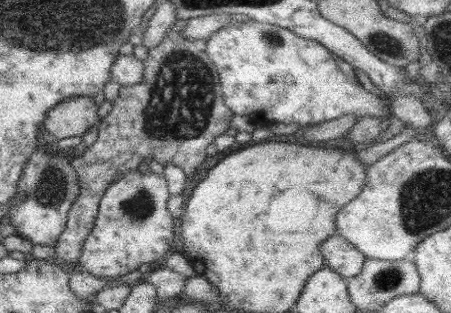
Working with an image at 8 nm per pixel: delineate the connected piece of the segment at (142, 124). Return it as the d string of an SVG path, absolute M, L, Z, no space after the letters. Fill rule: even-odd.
M177 23L174 24L174 26L171 27L171 30L167 33L167 36L163 39L163 42L160 42L154 48L149 48L148 58L143 61L144 75L141 79L141 82L129 86L122 86L120 88L118 97L112 101L113 107L111 108L111 111L100 121L97 132L97 140L95 143L93 143L93 145L91 145L91 147L87 147L85 149L85 152L83 152L83 155L81 157L73 159L73 162L71 164L72 167L76 170L76 174L78 175L78 181L80 182L80 191L77 195L77 198L73 201L71 208L69 209L65 228L63 229L63 232L58 236L58 241L54 247L56 256L64 261L62 267L75 267L77 264L79 264L78 258L80 257L81 251L83 250L83 242L85 242L87 235L93 228L96 216L98 215L98 208L102 196L105 194L105 191L111 182L115 182L117 179L121 178L123 174L128 172L128 170L137 168L139 164L143 164L143 162L150 163L152 160L156 160L163 166L178 166L184 170L186 177L192 177L193 173L195 172L195 168L197 168L197 166L199 166L199 164L201 164L206 159L207 146L209 146L209 144L213 144L215 138L217 138L217 136L220 134L227 133L227 129L230 127L229 123L231 122L231 118L234 114L227 108L227 106L225 106L221 81L218 76L216 66L213 65L213 62L211 62L211 60L209 60L209 56L205 54L206 42L202 40L188 41L182 35L183 27L185 26L182 23L180 25Z

